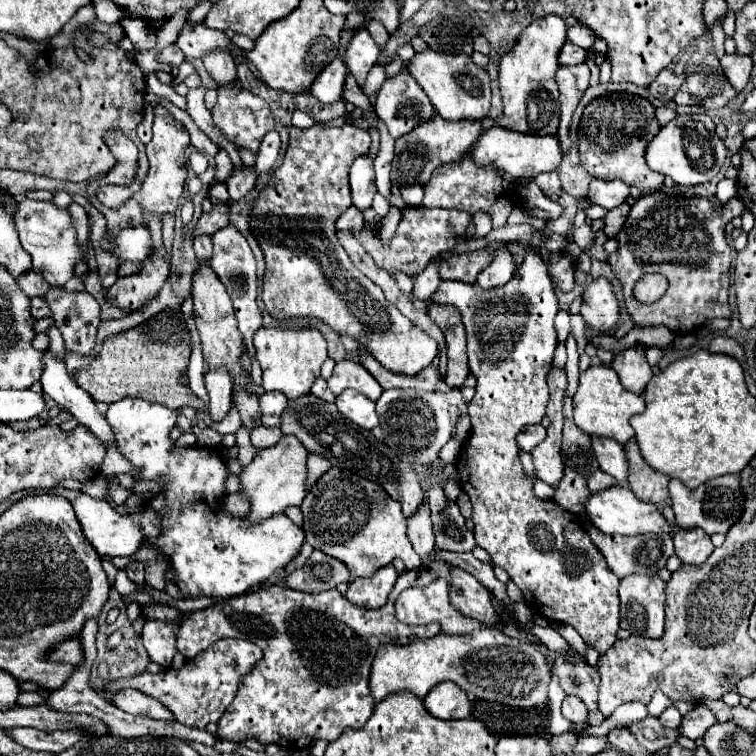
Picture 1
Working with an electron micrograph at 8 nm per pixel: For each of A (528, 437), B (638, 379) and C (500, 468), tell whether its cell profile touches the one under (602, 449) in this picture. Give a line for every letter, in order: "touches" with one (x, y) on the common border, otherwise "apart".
A: apart
B: apart
C: apart

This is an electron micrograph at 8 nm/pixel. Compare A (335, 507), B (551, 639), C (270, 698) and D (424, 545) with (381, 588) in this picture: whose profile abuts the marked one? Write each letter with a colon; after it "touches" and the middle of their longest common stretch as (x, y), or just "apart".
A: touches (373, 573)
B: apart
C: touches (372, 608)
D: apart

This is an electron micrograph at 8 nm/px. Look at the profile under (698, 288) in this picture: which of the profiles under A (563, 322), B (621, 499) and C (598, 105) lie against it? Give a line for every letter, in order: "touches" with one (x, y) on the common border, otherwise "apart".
A: apart
B: apart
C: touches (650, 191)

